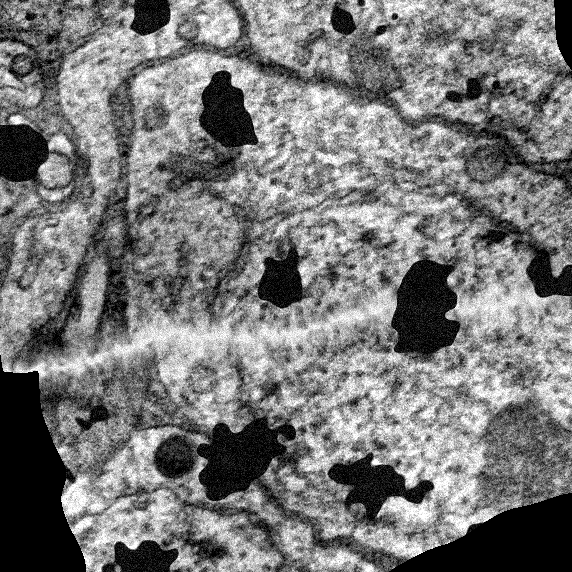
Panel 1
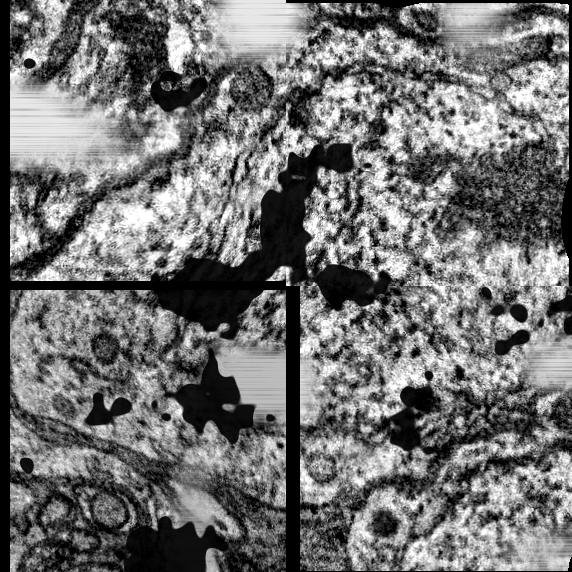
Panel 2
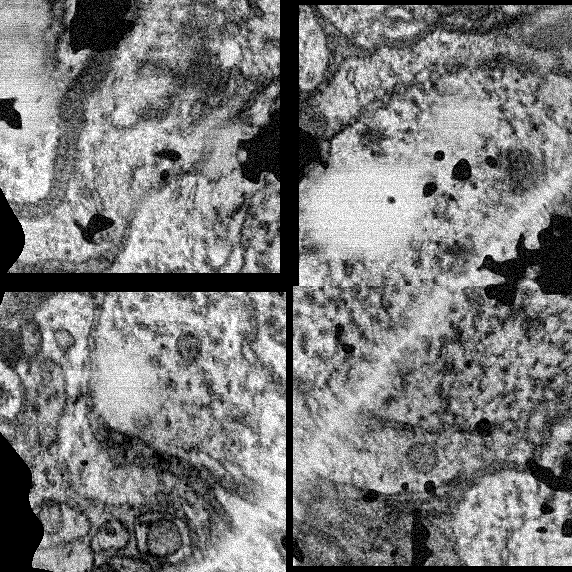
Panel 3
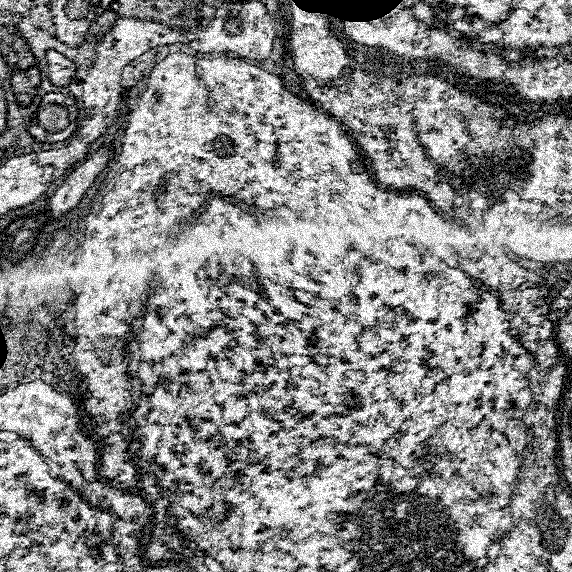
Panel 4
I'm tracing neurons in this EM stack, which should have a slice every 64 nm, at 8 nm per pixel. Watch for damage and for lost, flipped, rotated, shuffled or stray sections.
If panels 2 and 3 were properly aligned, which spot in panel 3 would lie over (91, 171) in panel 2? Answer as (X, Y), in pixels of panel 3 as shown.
(133, 179)

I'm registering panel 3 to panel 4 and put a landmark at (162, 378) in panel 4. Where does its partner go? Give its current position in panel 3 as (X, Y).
(444, 408)

